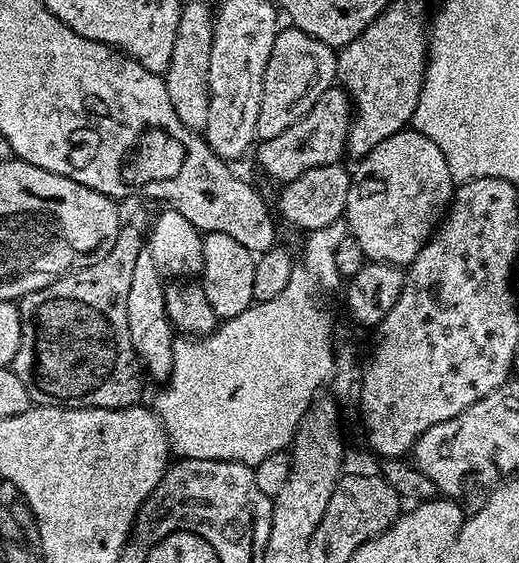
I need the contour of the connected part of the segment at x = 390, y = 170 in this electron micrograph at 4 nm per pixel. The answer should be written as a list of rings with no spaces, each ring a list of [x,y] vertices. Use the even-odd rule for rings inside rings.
[[[406,128],[392,134],[387,140],[375,144],[371,152],[352,167],[345,205],[344,221],[349,221],[348,233],[359,244],[366,259],[371,262],[385,262],[388,266],[408,267],[419,256],[426,242],[433,237],[453,197],[455,183],[447,168],[447,160],[439,148],[427,136],[417,130]]]

